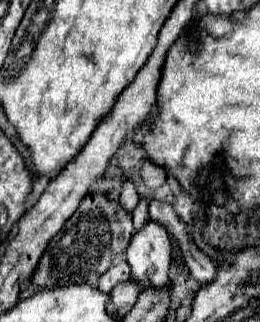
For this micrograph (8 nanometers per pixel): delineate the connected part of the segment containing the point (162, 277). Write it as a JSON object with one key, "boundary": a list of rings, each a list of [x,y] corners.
{"boundary":[[[148,220],[128,244],[128,264],[132,278],[144,288],[164,286],[168,282],[168,270],[172,262],[172,248],[168,230],[156,220]]]}

